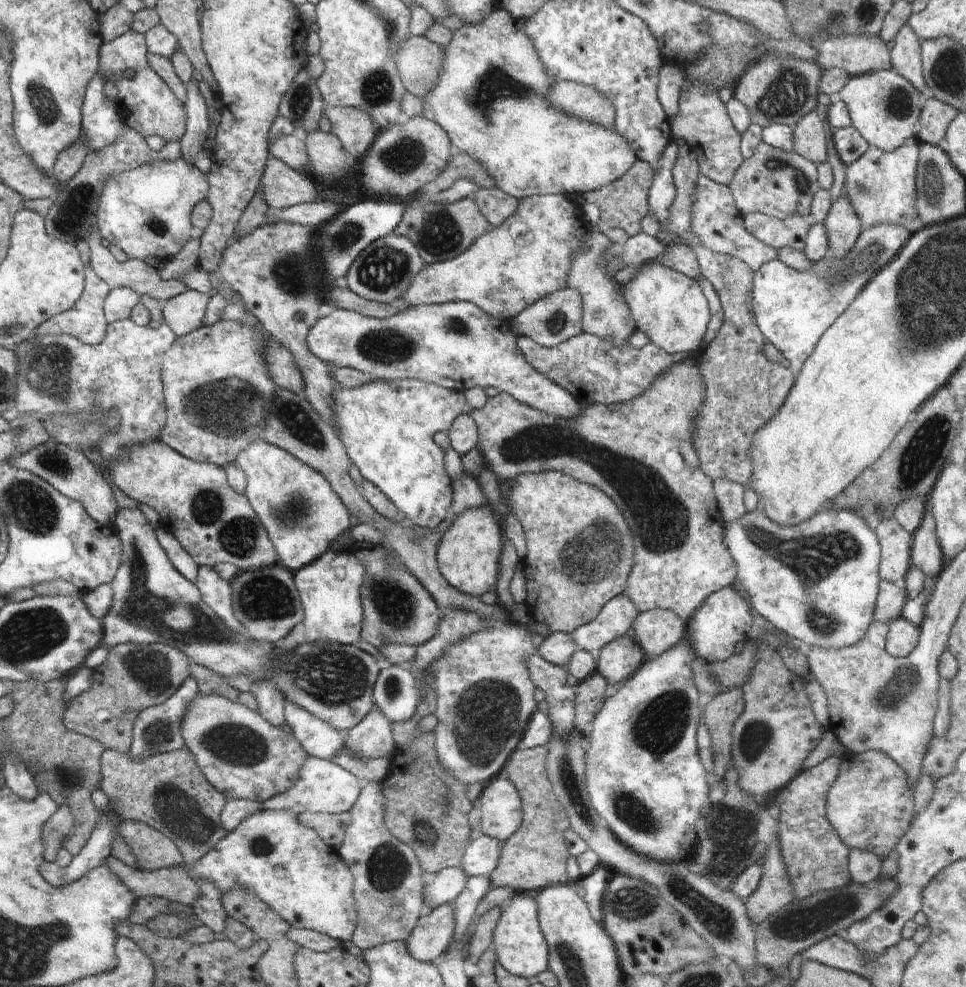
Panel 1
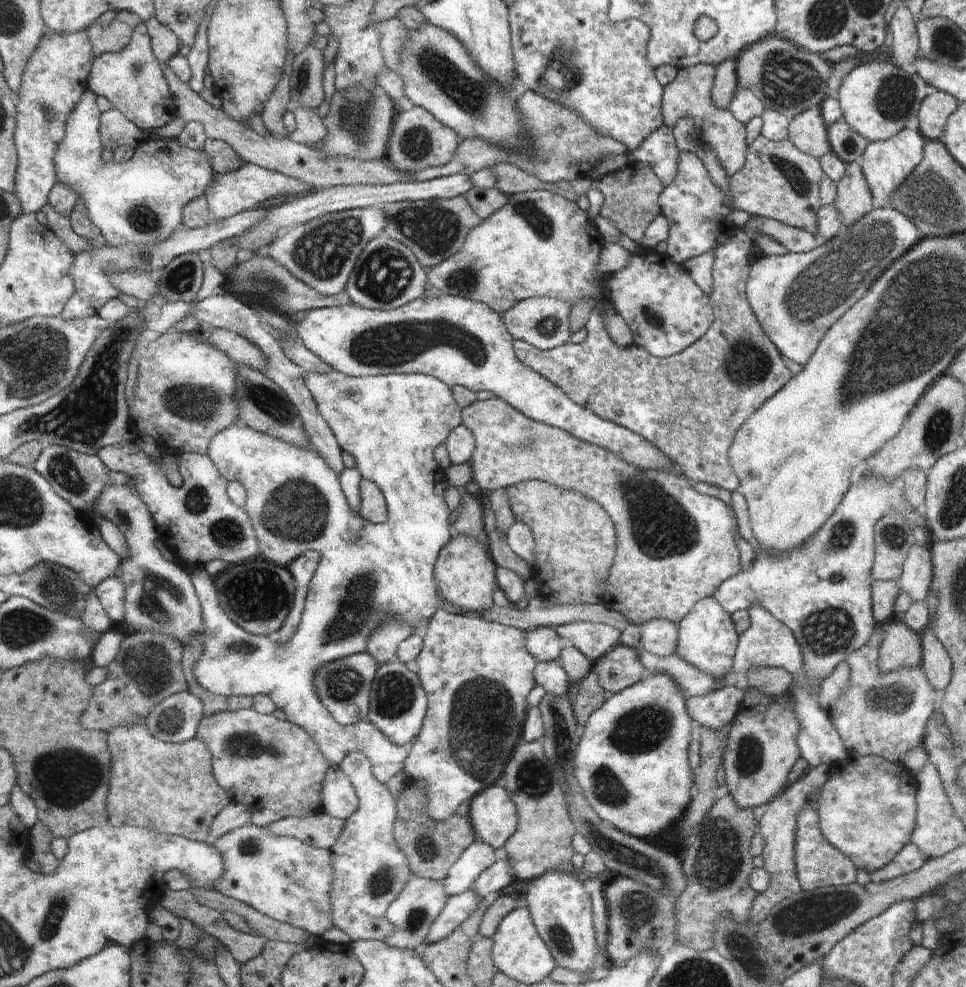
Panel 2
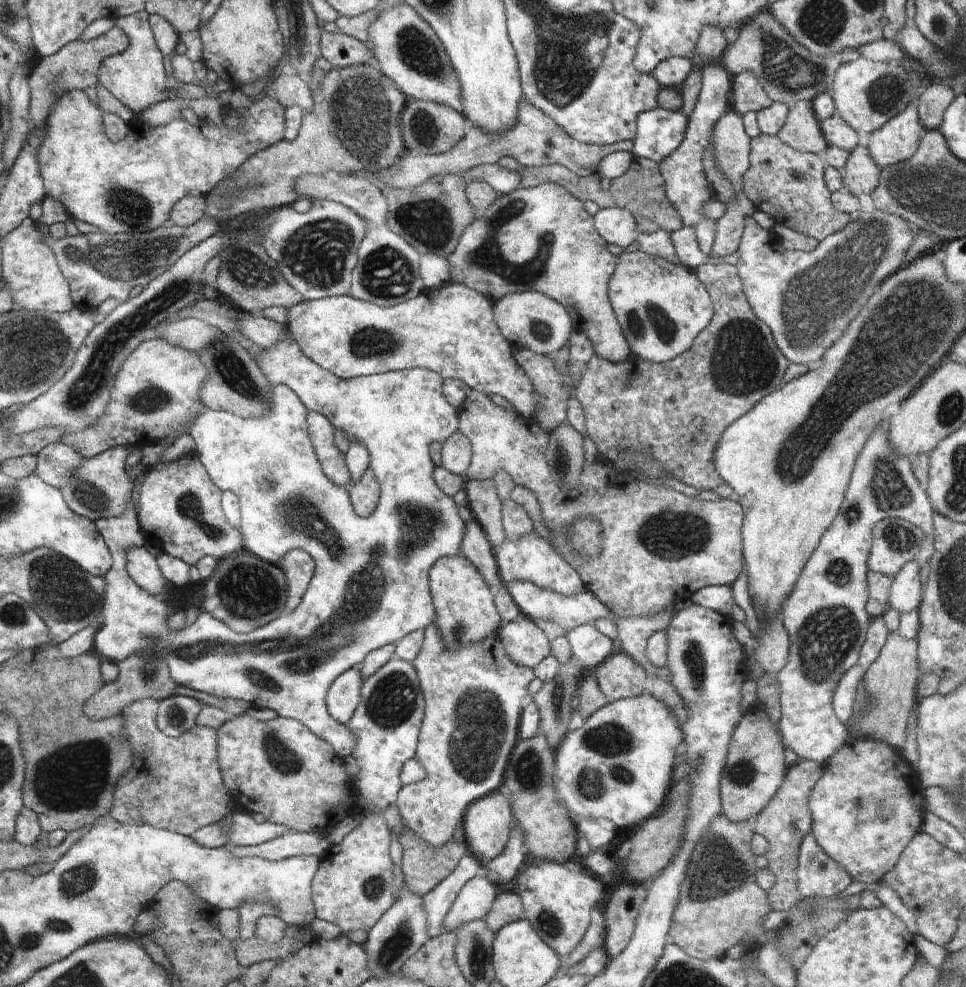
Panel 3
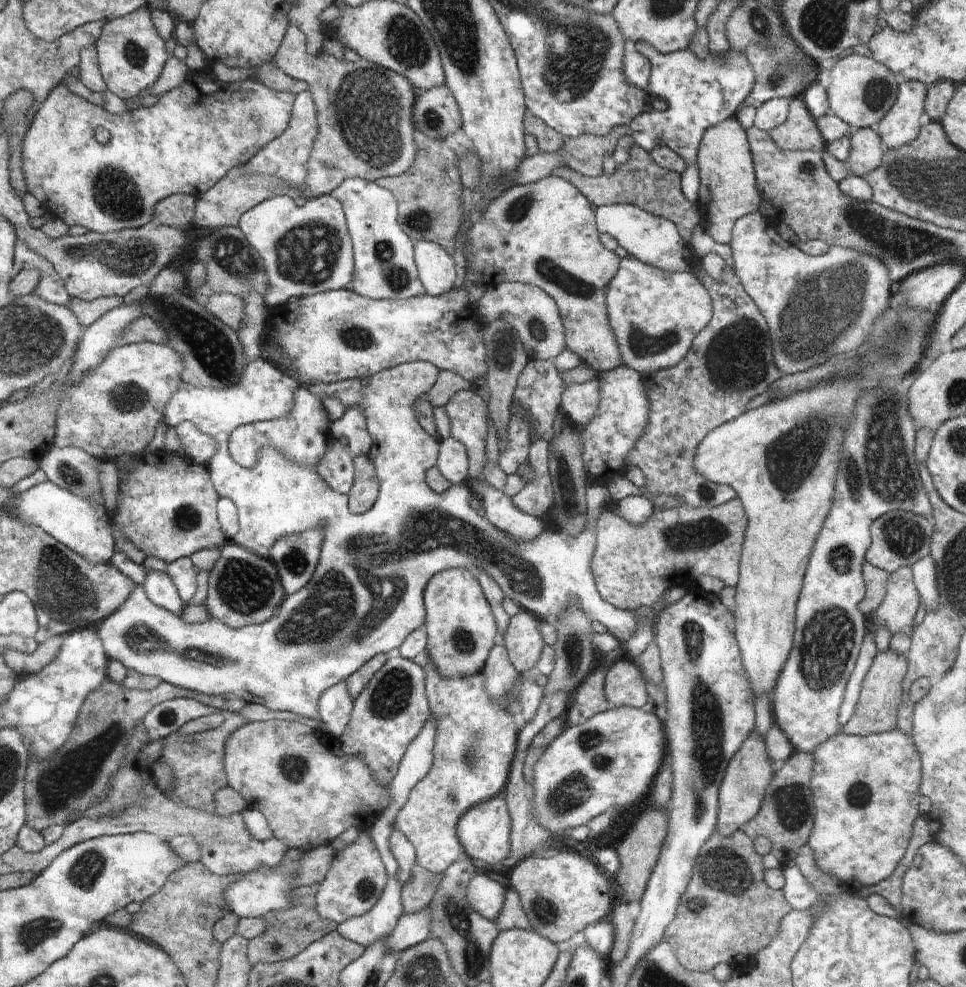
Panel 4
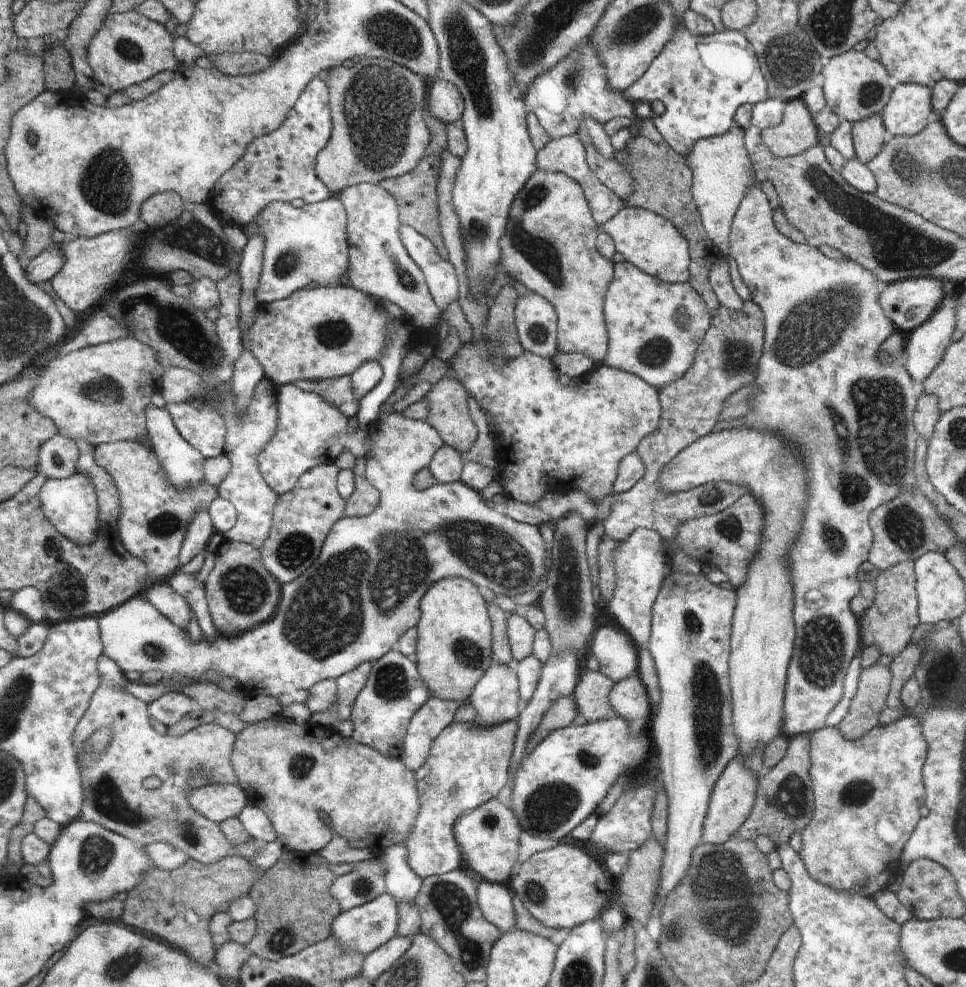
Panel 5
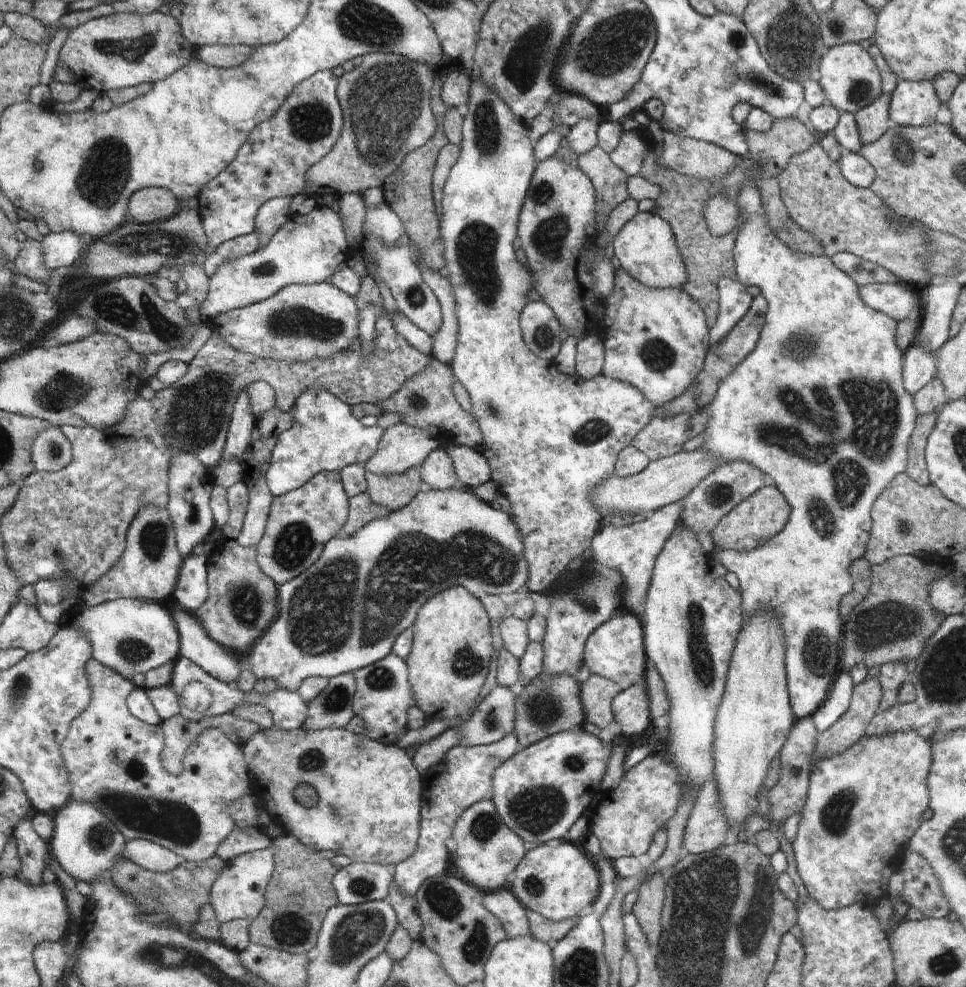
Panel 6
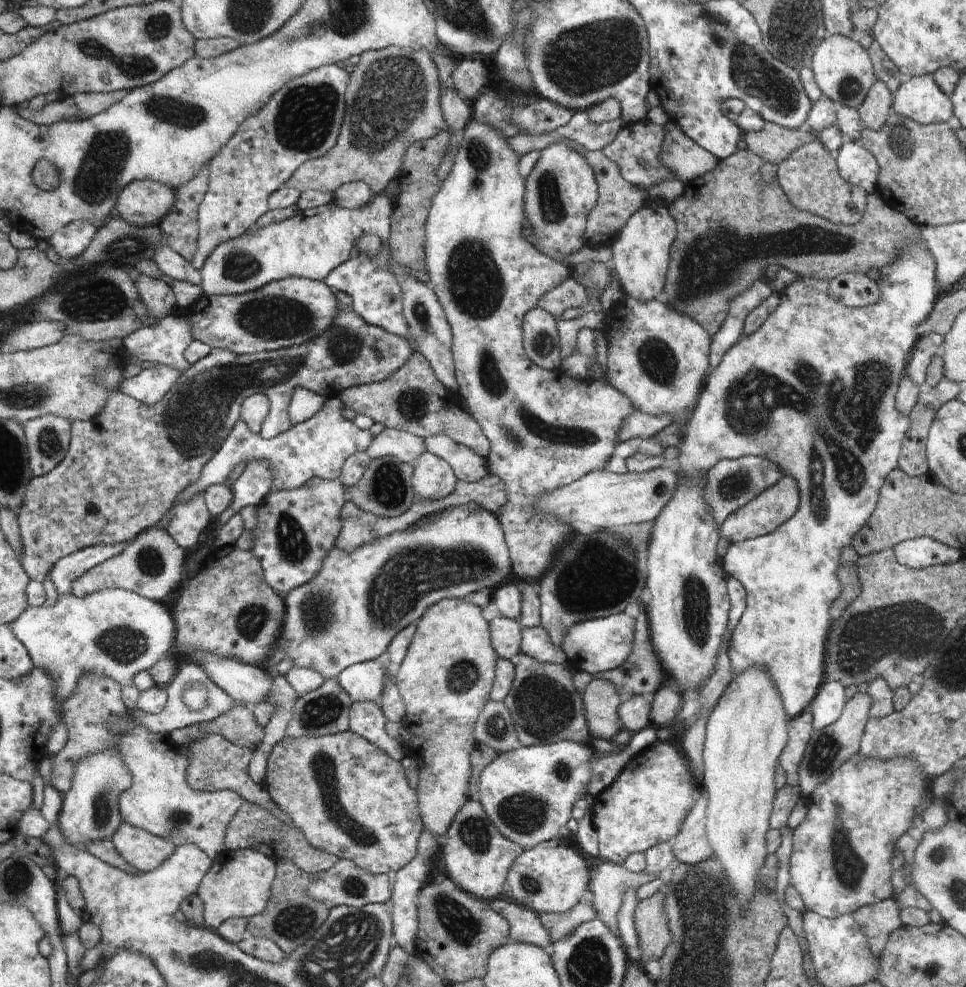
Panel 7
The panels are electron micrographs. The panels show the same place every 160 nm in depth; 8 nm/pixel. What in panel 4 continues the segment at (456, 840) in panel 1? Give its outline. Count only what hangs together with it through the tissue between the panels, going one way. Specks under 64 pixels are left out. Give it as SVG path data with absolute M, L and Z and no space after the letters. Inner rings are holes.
M414 863L411 868L411 879L403 884L401 890L403 912L412 914L430 904L442 877L442 874L430 872L421 864Z

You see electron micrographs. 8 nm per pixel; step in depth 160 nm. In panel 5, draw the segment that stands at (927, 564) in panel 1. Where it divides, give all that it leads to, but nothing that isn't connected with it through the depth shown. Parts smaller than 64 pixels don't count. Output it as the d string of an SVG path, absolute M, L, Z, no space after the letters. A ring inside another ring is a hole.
M912 561L898 563L880 571L875 582L874 604L858 618L863 646L877 644L881 654L896 656L908 643L914 628L920 624L917 613L919 600L915 587L915 564Z

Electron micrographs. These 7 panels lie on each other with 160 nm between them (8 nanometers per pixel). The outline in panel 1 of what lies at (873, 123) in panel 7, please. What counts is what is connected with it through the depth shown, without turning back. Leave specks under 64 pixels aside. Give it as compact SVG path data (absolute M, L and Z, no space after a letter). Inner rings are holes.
M844 192L831 206L823 225L829 240L827 257L832 259L843 259L862 233L860 219Z

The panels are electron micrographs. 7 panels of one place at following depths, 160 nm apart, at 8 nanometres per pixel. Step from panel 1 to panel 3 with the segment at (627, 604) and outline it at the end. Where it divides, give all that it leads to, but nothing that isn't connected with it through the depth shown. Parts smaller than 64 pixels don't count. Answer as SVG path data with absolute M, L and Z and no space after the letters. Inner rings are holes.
M585 623L570 632L565 632L564 637L585 671L595 670L613 654L613 640L601 634L593 623Z

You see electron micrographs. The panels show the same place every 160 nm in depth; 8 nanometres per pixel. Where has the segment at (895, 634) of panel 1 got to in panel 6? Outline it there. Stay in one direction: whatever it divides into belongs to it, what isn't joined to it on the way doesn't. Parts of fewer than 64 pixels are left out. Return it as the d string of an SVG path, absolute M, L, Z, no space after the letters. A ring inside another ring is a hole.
M867 676L855 684L846 714L817 735L815 760L840 754L866 735L872 717L879 711L882 695L883 690L877 676Z

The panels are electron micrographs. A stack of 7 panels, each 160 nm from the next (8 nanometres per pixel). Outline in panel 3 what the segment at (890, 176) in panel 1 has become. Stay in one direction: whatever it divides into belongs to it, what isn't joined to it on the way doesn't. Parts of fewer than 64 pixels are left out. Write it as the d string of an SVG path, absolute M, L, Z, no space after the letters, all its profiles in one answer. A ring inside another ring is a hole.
M912 100L904 110L900 110L868 138L868 150L872 160L880 169L908 160L910 156L914 156L923 131L917 100Z

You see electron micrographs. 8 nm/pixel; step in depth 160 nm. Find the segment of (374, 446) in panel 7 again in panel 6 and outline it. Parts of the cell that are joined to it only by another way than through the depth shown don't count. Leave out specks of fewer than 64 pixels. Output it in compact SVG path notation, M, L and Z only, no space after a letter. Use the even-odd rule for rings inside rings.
M399 423L383 429L382 438L379 440L374 456L363 466L366 471L373 472L376 476L401 475L409 468L422 466L426 457L438 448L438 441L428 431L408 426L406 423Z

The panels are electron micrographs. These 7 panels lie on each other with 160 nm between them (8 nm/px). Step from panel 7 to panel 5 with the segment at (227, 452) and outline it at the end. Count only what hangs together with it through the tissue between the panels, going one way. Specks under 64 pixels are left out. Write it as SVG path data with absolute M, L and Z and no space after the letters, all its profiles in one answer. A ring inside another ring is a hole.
M246 345L241 346L241 353L234 361L231 389L235 396L235 405L243 411L249 403L256 383L264 377L263 368ZM288 383L277 386L276 398L277 425L272 435L264 437L261 451L255 456L260 474L274 492L281 495L291 491L302 474L315 466L334 463L344 450L350 450L355 457L367 455L371 447L368 432L360 428L348 432L348 417L319 395Z

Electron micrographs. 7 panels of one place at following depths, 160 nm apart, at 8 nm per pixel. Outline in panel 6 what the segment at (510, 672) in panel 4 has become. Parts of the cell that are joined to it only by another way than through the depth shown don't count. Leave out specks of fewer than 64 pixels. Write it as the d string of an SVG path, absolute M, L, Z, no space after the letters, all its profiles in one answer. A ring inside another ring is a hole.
M497 685L490 691L483 700L478 702L469 719L466 719L460 726L446 729L440 736L420 744L412 757L412 763L416 771L422 776L434 764L437 763L445 754L445 751L452 747L465 746L477 747L486 746L498 742L507 734L515 730L515 694L505 686Z

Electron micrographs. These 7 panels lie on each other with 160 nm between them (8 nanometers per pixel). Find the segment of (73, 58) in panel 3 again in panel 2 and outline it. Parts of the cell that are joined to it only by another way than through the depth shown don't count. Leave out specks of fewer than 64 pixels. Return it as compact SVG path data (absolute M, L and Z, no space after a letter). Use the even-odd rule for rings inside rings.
M115 19L110 26L94 22L86 30L90 46L92 46L92 56L100 56L106 53L120 52L130 44L133 30L124 22Z

